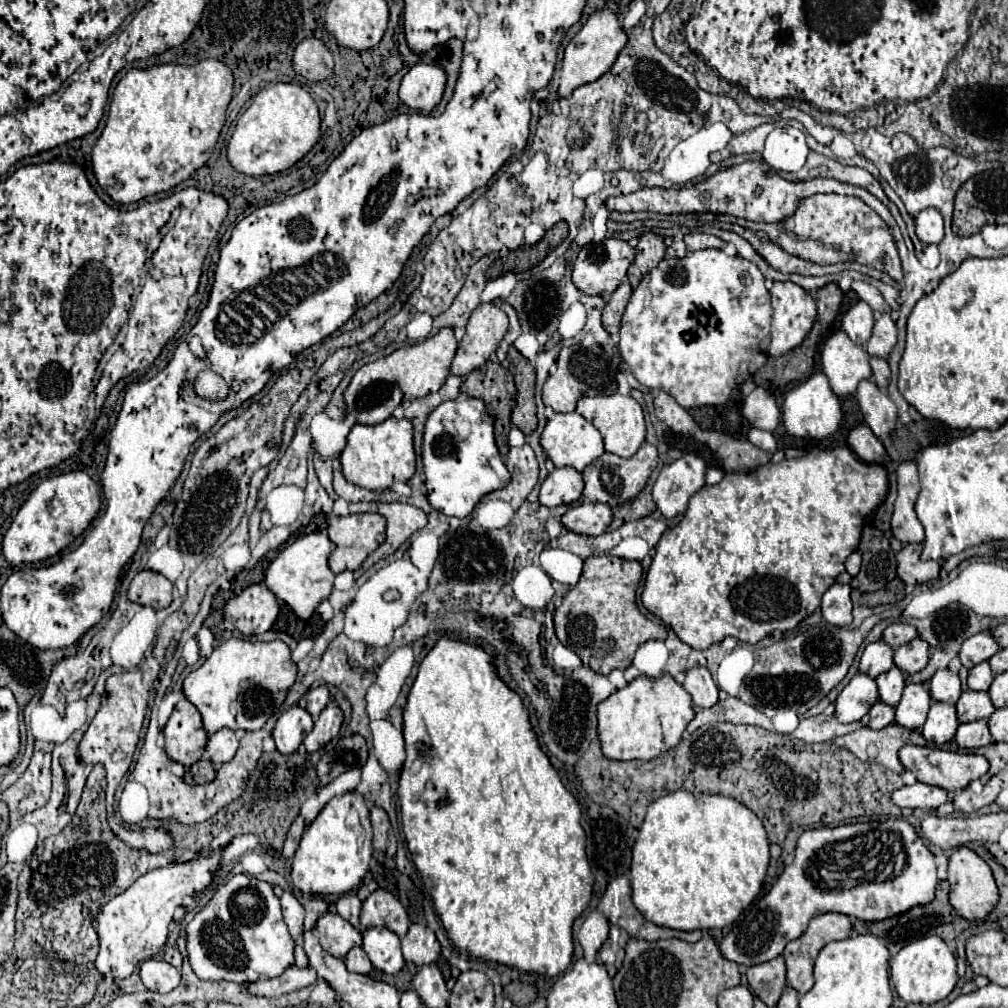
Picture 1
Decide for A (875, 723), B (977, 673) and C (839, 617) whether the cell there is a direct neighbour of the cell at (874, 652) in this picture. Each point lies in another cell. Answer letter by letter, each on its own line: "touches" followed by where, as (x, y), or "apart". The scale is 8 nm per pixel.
A: apart
B: apart
C: apart

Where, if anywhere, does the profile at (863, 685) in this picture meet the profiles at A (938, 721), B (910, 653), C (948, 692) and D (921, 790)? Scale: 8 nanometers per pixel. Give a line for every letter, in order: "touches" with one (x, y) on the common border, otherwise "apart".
A: apart
B: apart
C: apart
D: apart

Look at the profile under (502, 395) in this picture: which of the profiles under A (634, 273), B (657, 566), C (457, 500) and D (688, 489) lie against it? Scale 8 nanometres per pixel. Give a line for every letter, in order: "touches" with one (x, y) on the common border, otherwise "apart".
A: apart
B: apart
C: touches (492, 418)
D: apart

